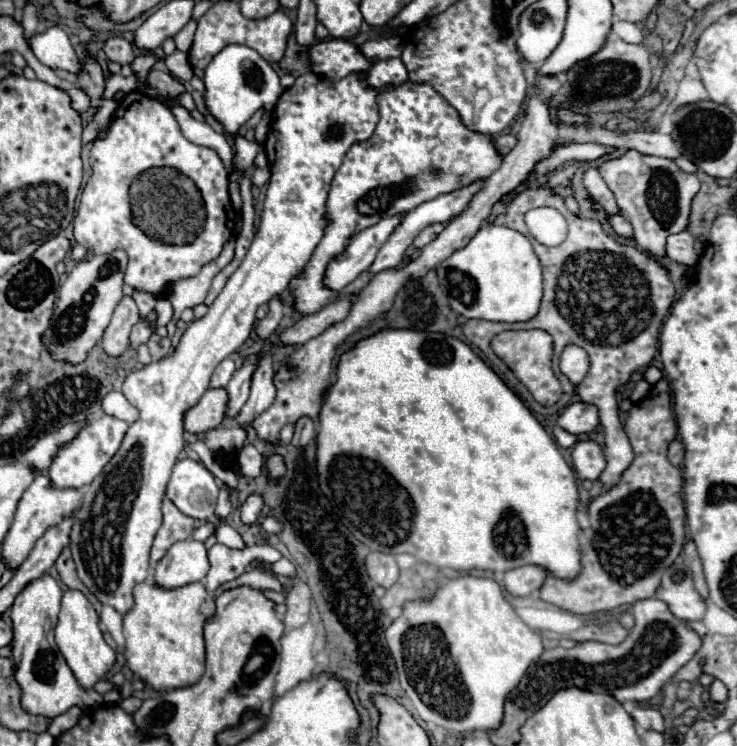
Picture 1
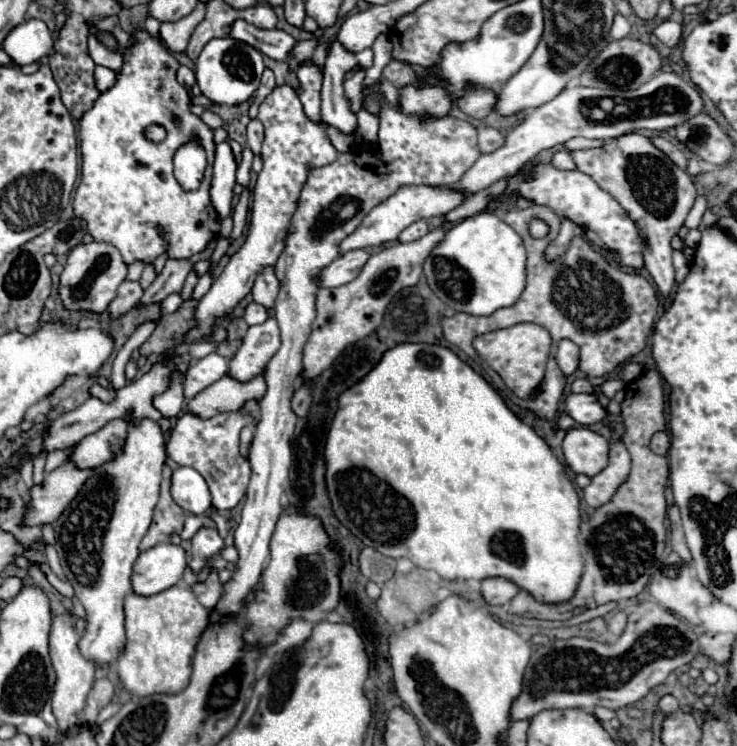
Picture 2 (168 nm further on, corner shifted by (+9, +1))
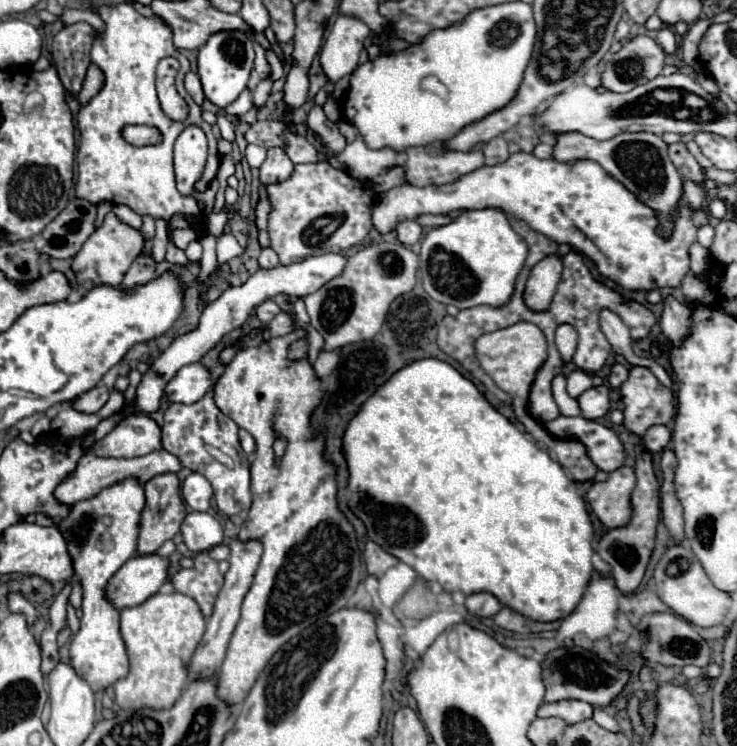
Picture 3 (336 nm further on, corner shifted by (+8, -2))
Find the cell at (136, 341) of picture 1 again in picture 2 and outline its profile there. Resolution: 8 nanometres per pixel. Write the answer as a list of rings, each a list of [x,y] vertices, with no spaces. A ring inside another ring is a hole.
[[[211,241],[209,247],[207,247],[203,253],[199,253],[199,255],[187,259],[187,261],[175,261],[175,259],[169,259],[169,261],[165,263],[163,273],[157,275],[157,279],[155,279],[155,281],[149,285],[149,289],[143,293],[139,305],[153,305],[153,303],[163,301],[167,295],[177,293],[177,291],[183,287],[185,277],[189,275],[191,267],[193,267],[197,261],[207,259],[207,257],[213,253],[213,249],[215,249],[215,241]]]

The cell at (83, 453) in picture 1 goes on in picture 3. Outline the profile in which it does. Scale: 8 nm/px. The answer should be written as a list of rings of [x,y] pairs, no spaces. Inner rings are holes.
[[[148,414],[124,418],[110,434],[94,444],[94,454],[102,458],[134,458],[162,448],[162,430]]]

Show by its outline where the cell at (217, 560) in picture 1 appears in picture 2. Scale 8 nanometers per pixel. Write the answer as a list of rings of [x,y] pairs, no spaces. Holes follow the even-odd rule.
[[[199,529],[195,533],[195,537],[191,539],[193,547],[191,547],[191,563],[189,567],[193,569],[195,575],[201,573],[201,569],[205,569],[209,565],[209,559],[217,557],[223,549],[223,539],[219,537],[219,533],[215,529]]]

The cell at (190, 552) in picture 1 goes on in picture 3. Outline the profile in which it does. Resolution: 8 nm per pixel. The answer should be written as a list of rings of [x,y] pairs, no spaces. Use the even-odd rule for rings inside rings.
[[[158,554],[134,556],[110,578],[106,600],[116,608],[138,606],[148,600],[168,578],[168,560]]]

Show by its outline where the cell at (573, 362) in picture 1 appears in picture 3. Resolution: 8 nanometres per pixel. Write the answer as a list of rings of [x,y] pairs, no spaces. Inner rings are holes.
[[[562,324],[556,328],[556,348],[562,354],[564,362],[570,362],[574,352],[578,346],[578,334],[574,330],[574,326],[570,324]]]

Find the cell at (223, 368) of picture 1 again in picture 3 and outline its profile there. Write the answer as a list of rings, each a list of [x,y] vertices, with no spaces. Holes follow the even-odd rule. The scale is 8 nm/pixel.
[[[190,364],[178,370],[178,374],[166,384],[164,394],[170,402],[194,404],[208,392],[212,384],[214,378],[208,368],[204,368],[202,364]]]

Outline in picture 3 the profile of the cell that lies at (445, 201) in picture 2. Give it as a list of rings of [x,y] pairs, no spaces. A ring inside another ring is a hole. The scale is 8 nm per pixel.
[[[516,152],[496,166],[482,166],[446,186],[418,188],[404,184],[392,188],[378,196],[372,210],[372,222],[378,232],[386,234],[394,230],[400,220],[414,220],[420,214],[450,214],[474,208],[502,208],[506,214],[522,218],[532,230],[588,256],[602,276],[630,292],[666,286],[680,288],[682,278],[690,270],[688,248],[696,242],[698,228],[708,224],[708,214],[704,210],[694,210],[686,200],[680,200],[672,212],[672,234],[664,238],[656,232],[660,222],[654,210],[638,202],[638,198],[634,198],[616,178],[610,178],[598,162],[578,160],[566,164],[540,160],[524,152]],[[580,218],[584,220],[584,232],[574,224]]]

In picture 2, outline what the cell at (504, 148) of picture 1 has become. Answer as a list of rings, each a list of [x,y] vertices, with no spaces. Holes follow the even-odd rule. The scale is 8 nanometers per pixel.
[[[479,125],[479,149],[481,149],[481,153],[491,153],[497,147],[501,147],[501,143],[505,143],[505,137],[501,131],[497,131],[493,127]]]

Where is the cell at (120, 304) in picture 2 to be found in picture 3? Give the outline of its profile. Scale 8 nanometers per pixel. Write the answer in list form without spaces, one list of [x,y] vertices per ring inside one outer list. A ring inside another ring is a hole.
[[[140,254],[140,256],[132,262],[130,270],[126,272],[124,282],[122,282],[122,288],[128,290],[128,288],[132,288],[132,286],[136,286],[136,284],[146,284],[146,282],[152,280],[154,276],[156,276],[156,262],[154,262],[152,254]]]

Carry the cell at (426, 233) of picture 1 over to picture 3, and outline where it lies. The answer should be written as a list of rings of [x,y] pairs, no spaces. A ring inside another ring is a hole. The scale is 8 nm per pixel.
[[[404,220],[396,226],[396,236],[404,246],[414,246],[422,236],[422,226],[414,220]]]

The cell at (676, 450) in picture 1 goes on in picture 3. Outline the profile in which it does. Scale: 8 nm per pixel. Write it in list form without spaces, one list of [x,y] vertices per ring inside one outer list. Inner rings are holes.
[[[654,424],[650,426],[650,430],[644,434],[644,446],[650,452],[662,452],[668,444],[670,444],[670,430],[662,424]]]

